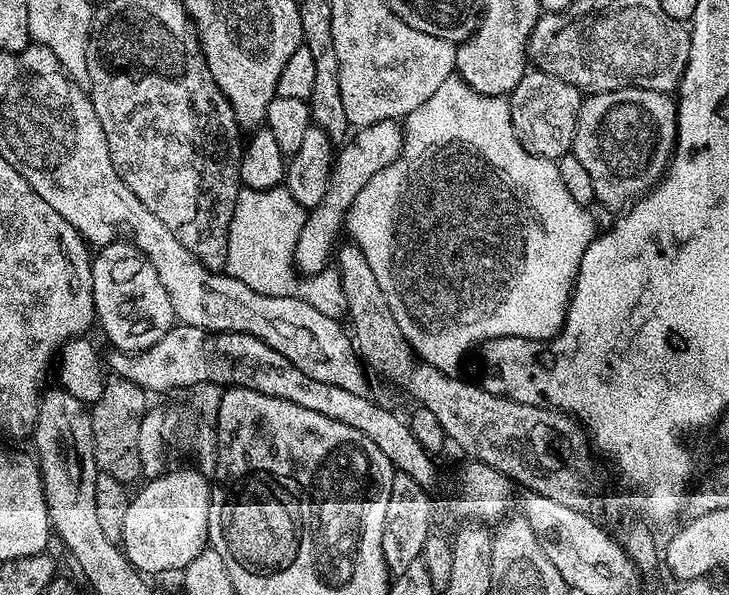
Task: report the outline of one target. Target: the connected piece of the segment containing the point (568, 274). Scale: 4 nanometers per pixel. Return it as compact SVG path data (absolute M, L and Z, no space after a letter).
M412 113L403 121L402 127L404 148L400 159L374 174L374 178L362 186L358 198L354 198L346 213L346 228L348 224L351 243L357 244L362 254L366 254L374 278L378 278L378 286L382 286L386 293L386 302L390 302L390 310L402 334L416 349L417 356L427 364L435 364L441 372L452 374L475 344L483 345L497 338L547 342L557 336L568 312L568 299L572 297L572 285L576 283L582 254L586 254L590 242L598 235L589 209L570 198L570 190L566 190L562 182L559 163L530 154L518 142L514 132L428 132L428 116L413 116Z

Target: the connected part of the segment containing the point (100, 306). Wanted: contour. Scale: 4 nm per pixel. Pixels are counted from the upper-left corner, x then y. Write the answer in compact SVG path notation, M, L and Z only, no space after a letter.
M123 238L115 240L112 244L103 245L99 252L95 255L92 264L92 289L97 321L106 332L110 342L108 344L121 352L141 352L154 346L154 342L158 342L158 338L162 338L162 334L166 334L174 326L170 298L166 294L166 286L162 286L158 278L158 270L150 266L148 257L143 256L135 244Z

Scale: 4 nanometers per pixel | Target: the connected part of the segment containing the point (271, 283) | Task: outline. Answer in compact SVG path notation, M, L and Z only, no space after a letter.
M284 186L259 190L241 187L234 206L232 221L228 223L228 253L224 259L228 275L238 278L238 282L246 282L246 286L250 286L250 290L258 290L262 294L289 295L288 267L290 269L293 267L296 243L305 217L305 209L288 193Z

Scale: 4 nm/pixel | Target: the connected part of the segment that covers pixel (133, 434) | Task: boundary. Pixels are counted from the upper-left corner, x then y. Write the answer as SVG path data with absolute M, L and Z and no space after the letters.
M109 375L104 381L102 398L98 398L98 402L90 408L97 469L110 474L110 478L118 478L118 482L126 486L135 485L142 476L138 438L142 420L150 409L148 400L150 400L149 393L134 386L134 382L121 376Z

